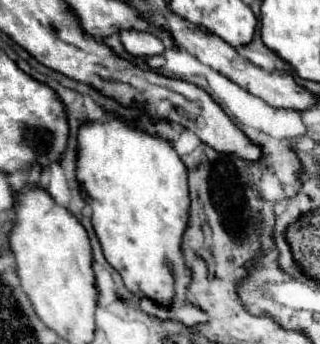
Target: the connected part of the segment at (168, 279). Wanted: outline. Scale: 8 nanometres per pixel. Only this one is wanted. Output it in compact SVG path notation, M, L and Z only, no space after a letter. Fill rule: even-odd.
M114 116L98 122L86 122L78 130L78 182L84 200L92 208L92 226L102 244L108 264L122 276L124 286L138 298L150 298L158 306L174 302L174 272L170 258L184 258L182 236L190 222L188 170L176 150L156 136L130 128Z

